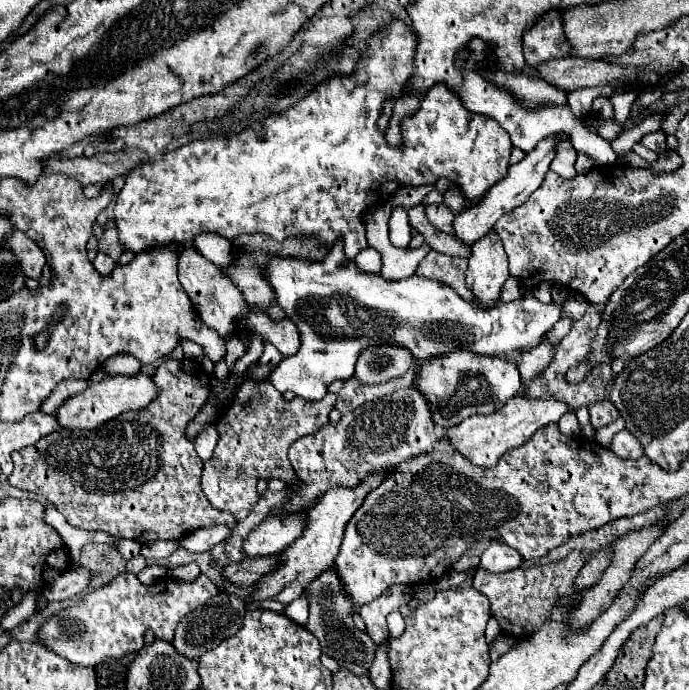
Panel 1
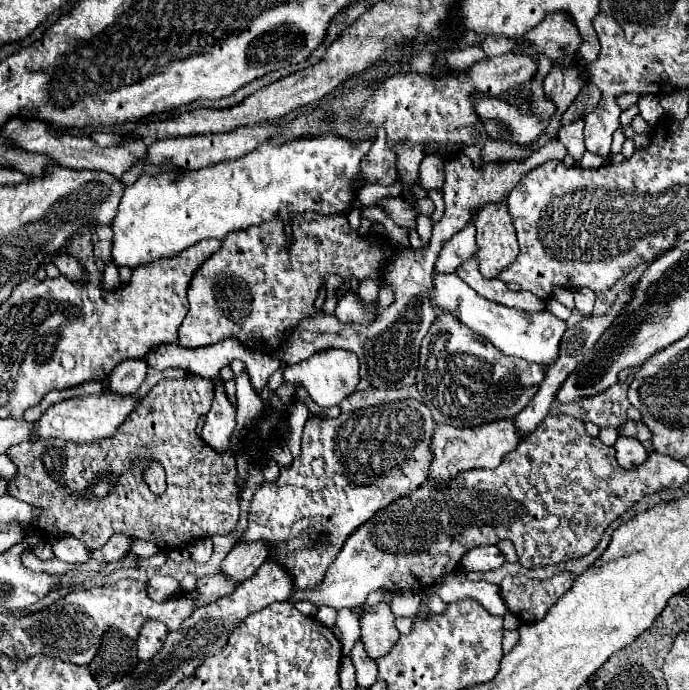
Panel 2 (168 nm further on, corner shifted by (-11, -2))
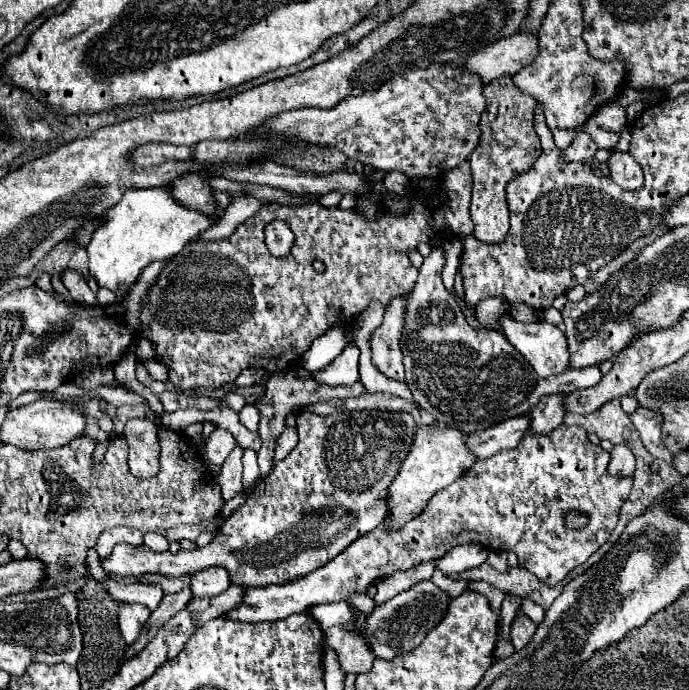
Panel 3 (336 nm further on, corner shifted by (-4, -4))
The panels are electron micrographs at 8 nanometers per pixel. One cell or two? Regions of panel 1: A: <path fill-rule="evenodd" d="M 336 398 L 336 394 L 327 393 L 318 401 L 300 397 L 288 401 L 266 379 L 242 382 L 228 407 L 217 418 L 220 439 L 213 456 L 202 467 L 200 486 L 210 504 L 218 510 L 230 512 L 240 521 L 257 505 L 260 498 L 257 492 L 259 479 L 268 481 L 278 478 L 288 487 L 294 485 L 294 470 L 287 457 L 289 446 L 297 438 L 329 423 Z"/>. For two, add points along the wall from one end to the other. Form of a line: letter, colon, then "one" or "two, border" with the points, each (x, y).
A: one

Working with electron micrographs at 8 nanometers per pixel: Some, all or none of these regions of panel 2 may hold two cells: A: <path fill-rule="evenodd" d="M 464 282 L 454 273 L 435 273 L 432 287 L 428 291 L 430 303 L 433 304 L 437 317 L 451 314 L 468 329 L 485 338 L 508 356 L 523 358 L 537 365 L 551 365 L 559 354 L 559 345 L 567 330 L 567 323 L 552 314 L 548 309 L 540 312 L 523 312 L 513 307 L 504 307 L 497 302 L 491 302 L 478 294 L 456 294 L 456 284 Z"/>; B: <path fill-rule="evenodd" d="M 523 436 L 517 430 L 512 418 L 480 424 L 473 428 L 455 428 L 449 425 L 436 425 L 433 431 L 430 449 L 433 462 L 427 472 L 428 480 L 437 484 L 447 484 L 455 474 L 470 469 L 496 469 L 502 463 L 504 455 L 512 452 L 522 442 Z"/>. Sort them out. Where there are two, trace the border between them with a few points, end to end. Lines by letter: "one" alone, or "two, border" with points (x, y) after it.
A: one
B: one

